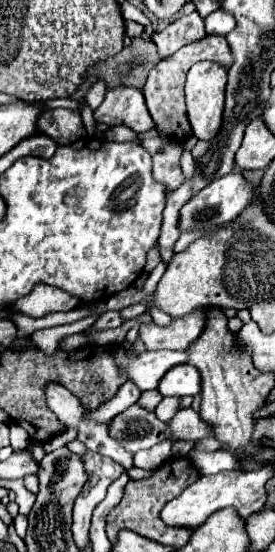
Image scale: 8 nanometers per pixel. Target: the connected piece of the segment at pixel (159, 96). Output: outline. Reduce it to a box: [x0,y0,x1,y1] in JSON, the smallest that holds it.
[142,36,232,140]

